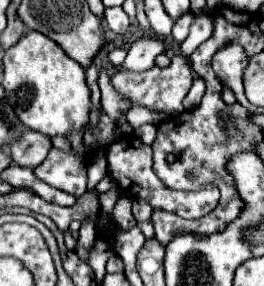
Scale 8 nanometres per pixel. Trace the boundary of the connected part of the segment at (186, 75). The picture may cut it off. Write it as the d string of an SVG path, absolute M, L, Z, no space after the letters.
M175 56L171 60L171 66L169 68L151 68L147 72L125 72L125 70L115 70L111 74L111 84L113 88L125 96L127 102L131 104L141 104L149 110L159 110L159 112L165 112L167 116L177 116L183 112L183 100L193 84L193 70L191 70L191 64L187 58L183 56Z

